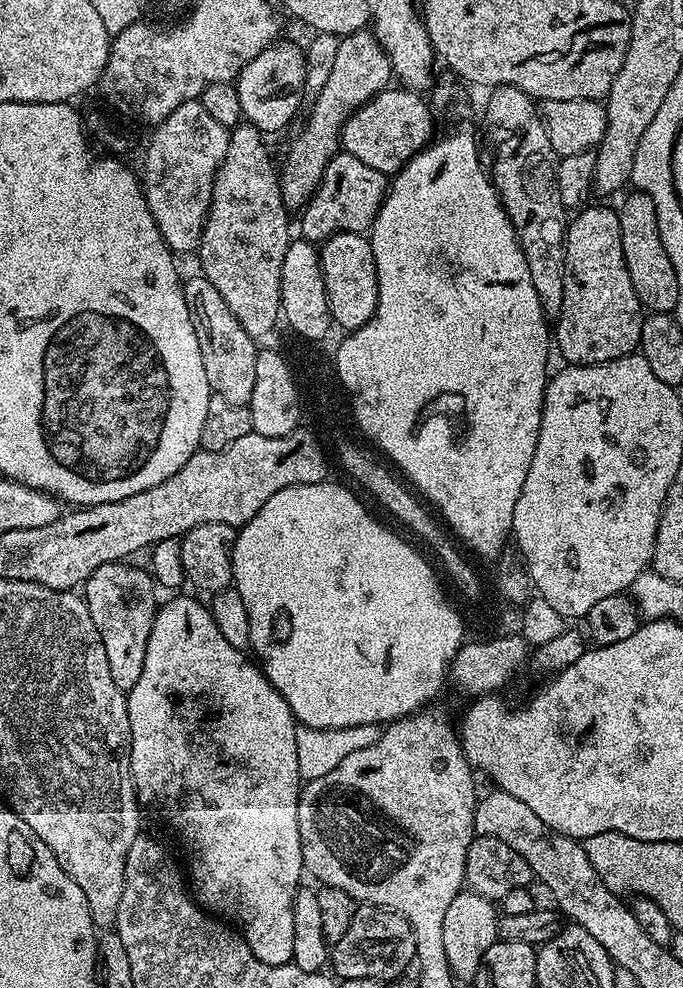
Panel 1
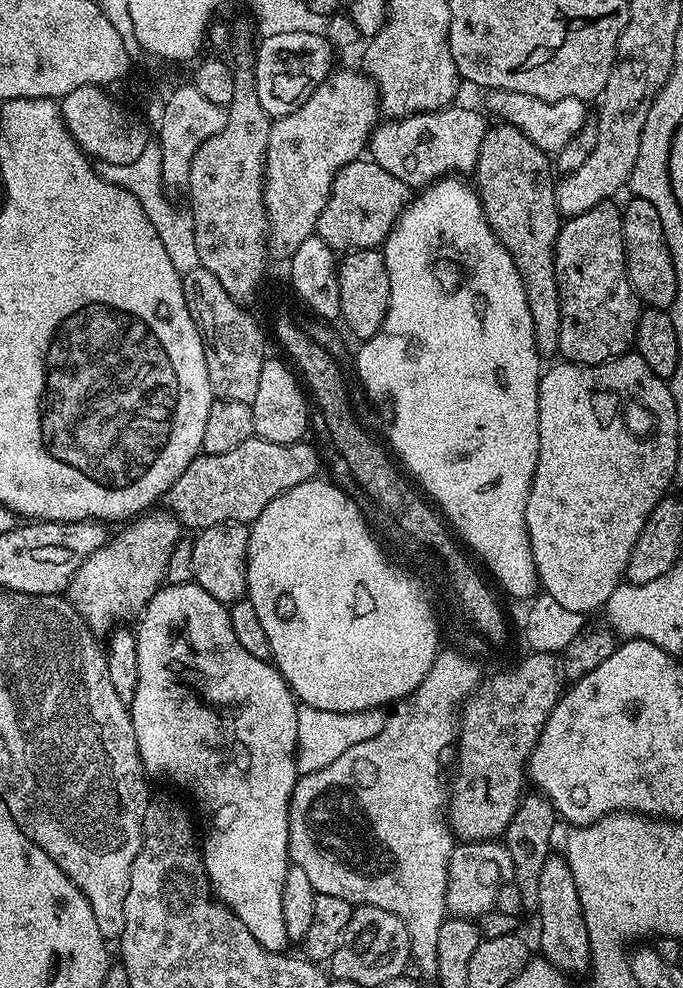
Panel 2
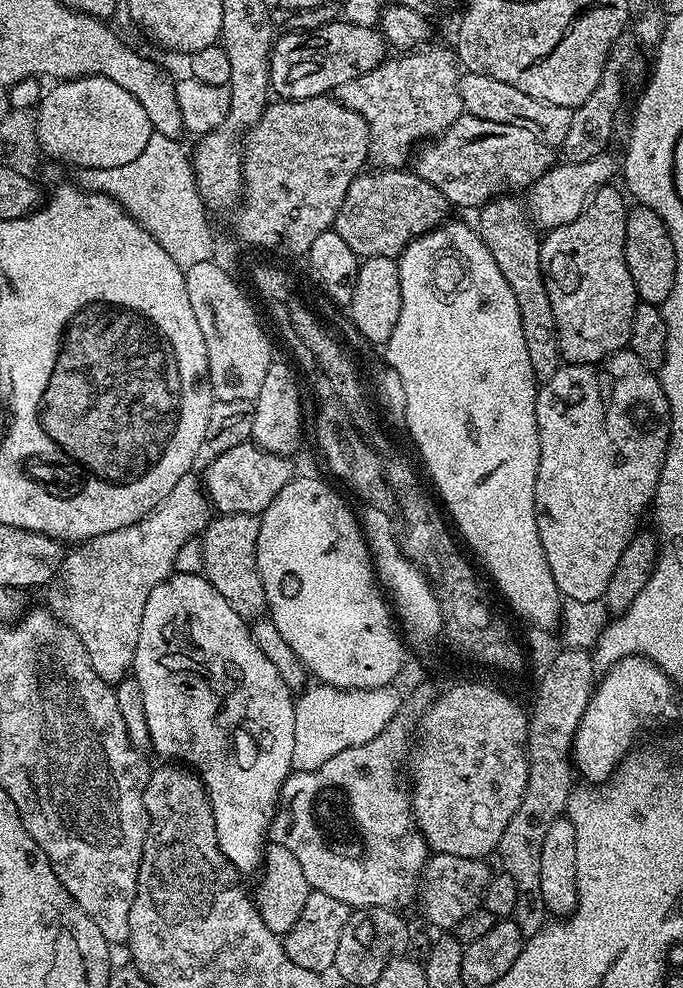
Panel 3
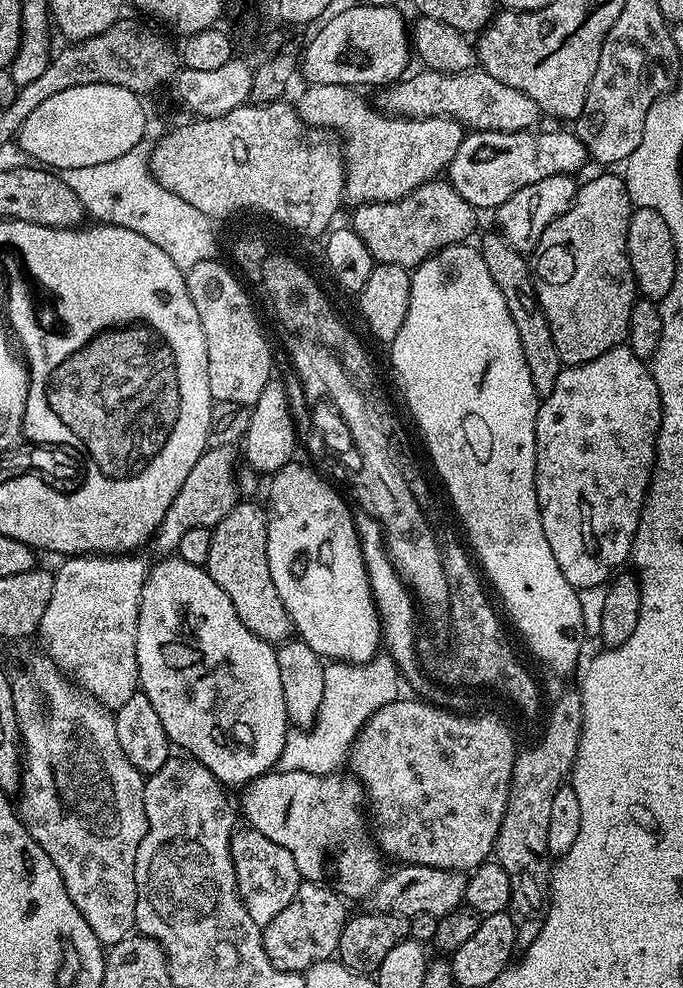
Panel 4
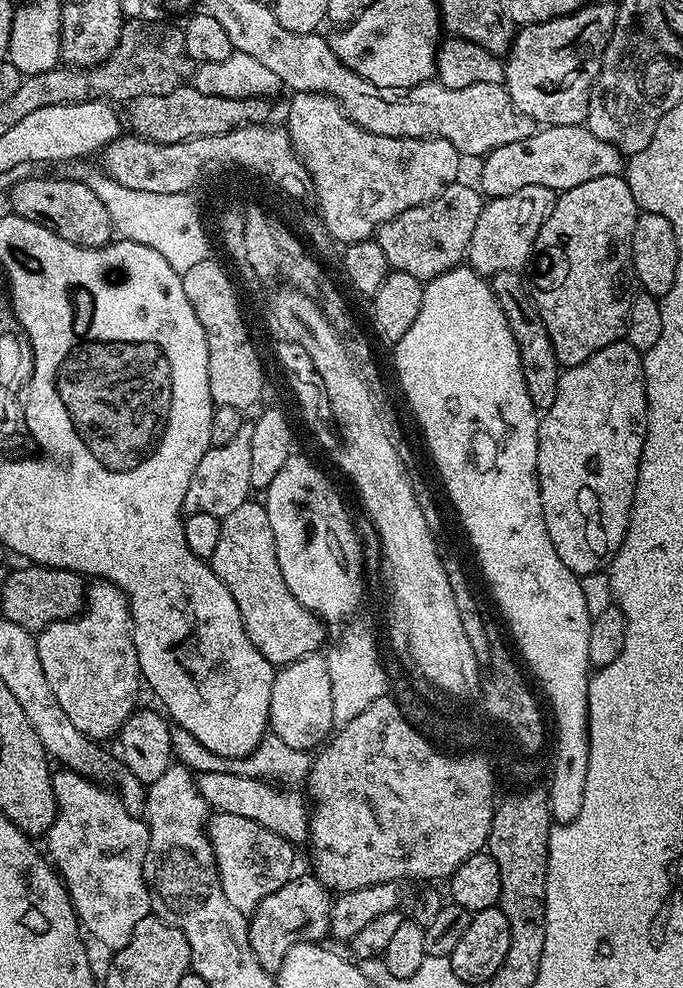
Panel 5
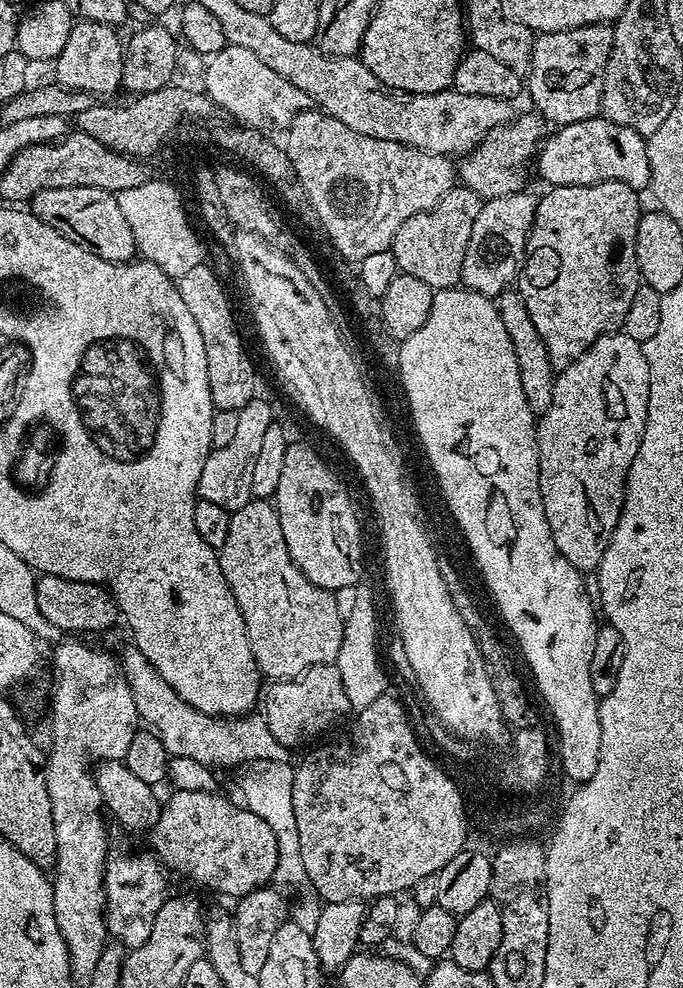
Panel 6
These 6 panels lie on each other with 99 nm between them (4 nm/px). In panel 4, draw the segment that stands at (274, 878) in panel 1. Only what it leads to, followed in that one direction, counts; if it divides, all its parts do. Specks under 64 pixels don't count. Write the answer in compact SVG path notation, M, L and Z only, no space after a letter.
M168 554L160 559L164 560L158 561L157 564L153 563L149 567L138 614L139 691L144 692L146 698L150 698L158 718L162 721L162 730L166 730L169 741L175 747L176 744L180 747L177 749L183 750L198 762L202 762L202 766L206 766L206 770L210 770L210 774L214 774L214 778L218 778L221 784L246 786L251 780L257 780L265 772L271 772L279 765L282 746L290 731L287 701L283 698L282 677L276 657L277 649L267 640L258 638L258 634L254 634L241 622L238 618L238 610L234 610L234 602L230 602L230 598L226 598L226 590L222 590L222 586L218 586L218 582L210 578L207 567L186 562L181 556L175 554Z

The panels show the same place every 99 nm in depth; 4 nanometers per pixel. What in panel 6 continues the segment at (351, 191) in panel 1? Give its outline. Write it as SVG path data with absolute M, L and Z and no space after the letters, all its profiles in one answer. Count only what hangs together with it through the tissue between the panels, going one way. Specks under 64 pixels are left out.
M454 186L433 208L414 214L414 218L406 218L406 222L398 226L390 249L397 269L426 282L433 290L457 287L462 274L462 258L466 258L466 246L470 246L474 218L478 218L481 203L482 197L474 194L474 190Z

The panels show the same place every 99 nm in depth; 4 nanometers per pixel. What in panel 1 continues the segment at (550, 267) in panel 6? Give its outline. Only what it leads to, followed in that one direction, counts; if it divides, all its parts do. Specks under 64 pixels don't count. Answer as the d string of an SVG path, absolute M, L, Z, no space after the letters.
M584 206L571 217L567 233L564 237L564 297L562 310L554 324L554 344L560 347L569 365L573 364L605 364L623 356L631 356L640 346L640 322L642 319L642 305L638 294L634 294L634 286L630 286L630 270L626 270L626 258L622 254L622 230L620 229L620 213L612 208L588 208Z

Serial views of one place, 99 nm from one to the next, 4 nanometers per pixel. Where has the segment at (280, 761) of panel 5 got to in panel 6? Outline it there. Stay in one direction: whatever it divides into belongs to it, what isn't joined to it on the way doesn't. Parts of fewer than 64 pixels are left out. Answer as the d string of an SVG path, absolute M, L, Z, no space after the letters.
M128 642L128 645L118 652L118 664L134 694L141 721L155 732L169 757L194 758L213 770L236 767L239 769L251 764L253 760L289 759L289 749L271 736L270 726L263 715L245 714L239 718L217 718L194 710L194 706L186 703L168 685L166 678L162 678L162 674L158 674L158 670L150 666L146 654L138 650L135 642Z

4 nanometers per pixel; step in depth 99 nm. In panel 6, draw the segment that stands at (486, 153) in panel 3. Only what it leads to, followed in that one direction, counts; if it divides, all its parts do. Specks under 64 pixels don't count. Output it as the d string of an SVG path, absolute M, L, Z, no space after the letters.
M593 118L591 120L583 120L582 122L574 122L573 124L566 124L555 129L556 132L547 137L541 143L539 153L534 161L534 168L540 171L540 176L545 180L545 185L548 186L586 186L587 184L601 184L609 180L610 182L622 182L626 186L635 188L637 190L647 189L652 182L652 171L650 170L650 158L648 157L648 142L645 137L640 136L634 130L630 130L630 126L618 126L614 122L603 118Z

